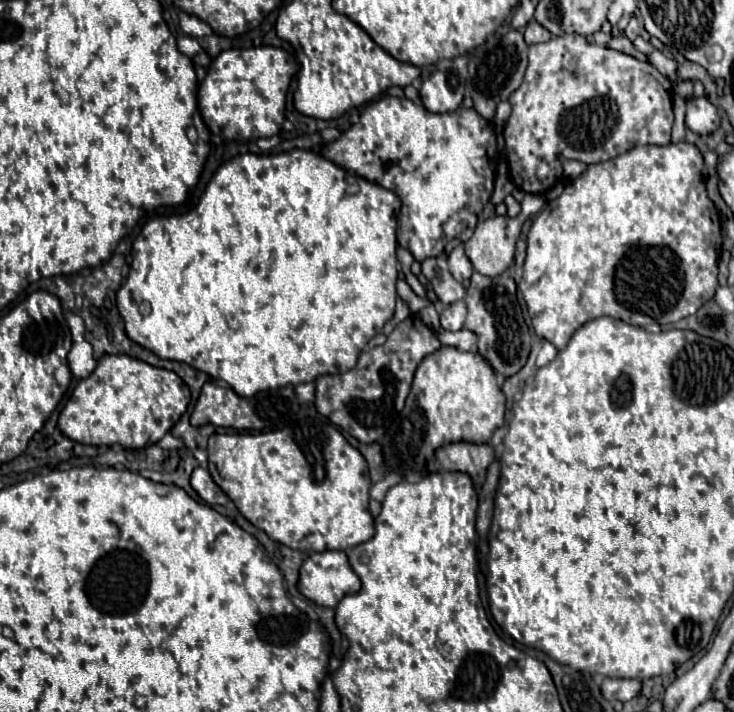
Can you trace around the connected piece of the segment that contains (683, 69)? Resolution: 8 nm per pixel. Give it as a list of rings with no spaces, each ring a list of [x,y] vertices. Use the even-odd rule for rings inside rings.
[[[685,60],[677,69],[677,80],[672,81],[673,88],[677,86],[680,81],[692,80],[699,81],[705,86],[705,92],[707,92],[707,98],[715,104],[715,98],[717,98],[717,92],[715,92],[715,82],[713,78],[709,76],[709,72],[699,64],[695,62],[689,62]]]

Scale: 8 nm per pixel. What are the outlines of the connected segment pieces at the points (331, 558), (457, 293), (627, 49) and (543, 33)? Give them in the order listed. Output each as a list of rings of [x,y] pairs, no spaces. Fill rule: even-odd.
[[[345,552],[311,554],[299,574],[299,590],[319,606],[337,606],[345,594],[355,594],[361,580],[353,574]]]
[[[427,258],[421,266],[423,266],[423,276],[433,286],[437,300],[443,306],[449,306],[465,296],[463,286],[449,274],[445,258]]]
[[[621,34],[621,36],[615,36],[615,38],[609,42],[609,46],[615,48],[615,50],[621,50],[621,52],[625,52],[625,54],[635,56],[637,60],[647,60],[647,56],[645,56],[643,52],[639,52],[639,50],[633,46],[633,42],[631,42],[629,38],[625,38],[623,34]]]
[[[531,20],[525,26],[525,42],[527,44],[537,44],[537,42],[547,42],[551,38],[551,32],[547,28],[543,28],[539,22]]]

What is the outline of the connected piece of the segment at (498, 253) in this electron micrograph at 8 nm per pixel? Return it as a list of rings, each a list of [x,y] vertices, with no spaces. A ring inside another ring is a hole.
[[[519,214],[515,218],[493,216],[477,224],[471,240],[465,242],[465,252],[479,274],[493,278],[511,266],[523,222],[525,218]]]

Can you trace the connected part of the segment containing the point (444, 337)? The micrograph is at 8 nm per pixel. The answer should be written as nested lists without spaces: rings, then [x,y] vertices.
[[[465,328],[461,332],[439,330],[437,336],[439,336],[443,346],[451,346],[451,348],[457,348],[457,350],[463,350],[463,352],[475,350],[475,344],[477,344],[477,338],[473,338],[473,334],[469,334],[469,330],[465,330]]]

